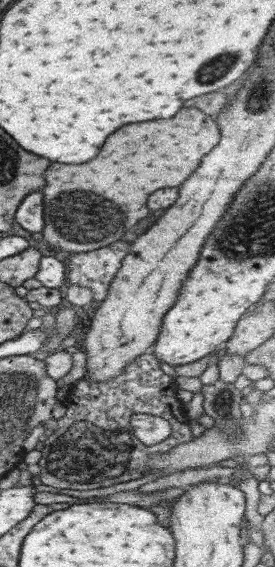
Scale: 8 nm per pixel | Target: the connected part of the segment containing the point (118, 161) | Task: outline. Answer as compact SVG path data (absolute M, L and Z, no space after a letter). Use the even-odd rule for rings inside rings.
M180 109L178 115L170 119L120 127L104 141L102 149L94 159L90 159L90 163L80 163L78 167L52 163L46 169L46 184L41 190L42 239L29 239L29 247L38 251L41 257L50 257L50 251L55 247L80 254L105 247L118 239L131 244L165 211L148 211L144 205L146 197L156 189L180 185L194 171L206 151L216 145L216 141L218 127L208 115L198 109ZM120 207L130 215L130 219L141 219L128 231L124 229L126 215Z

